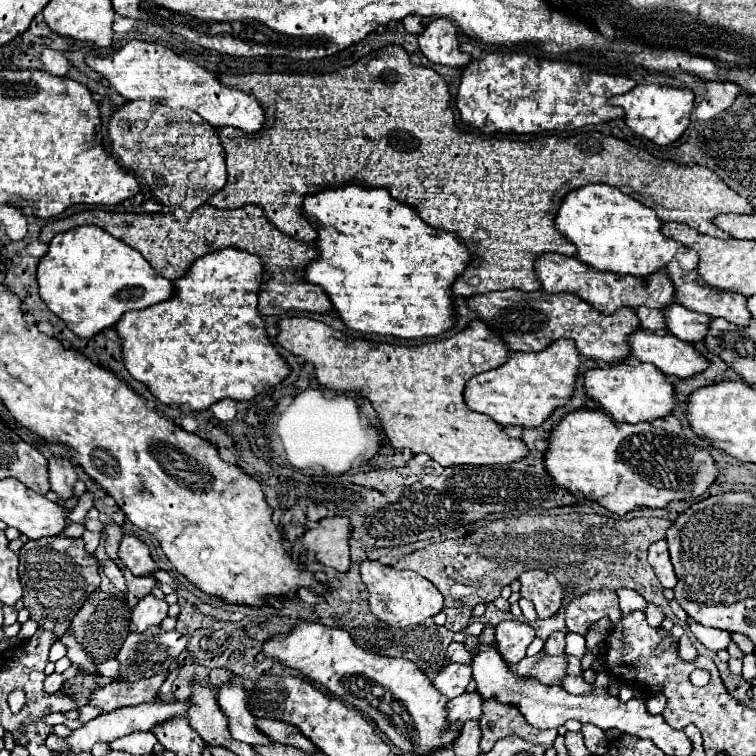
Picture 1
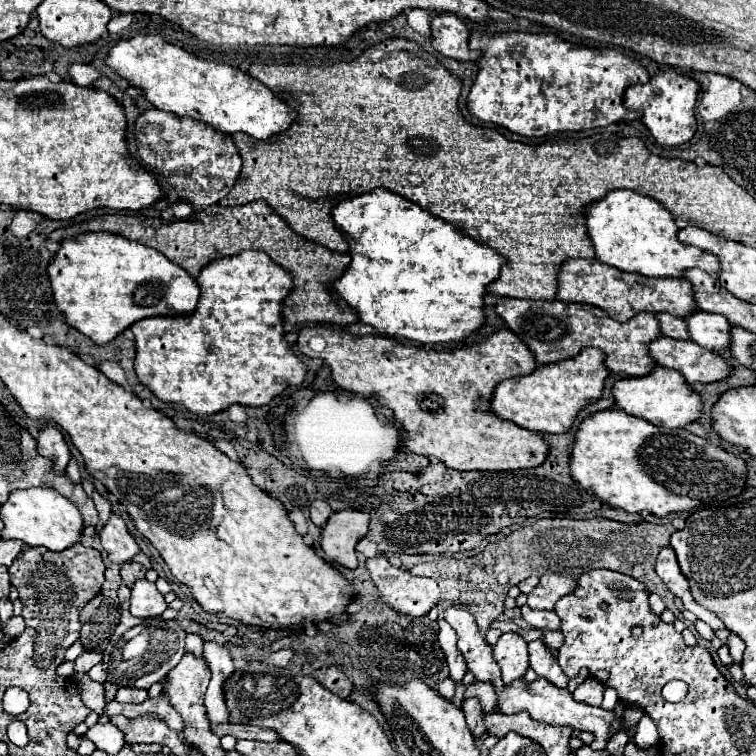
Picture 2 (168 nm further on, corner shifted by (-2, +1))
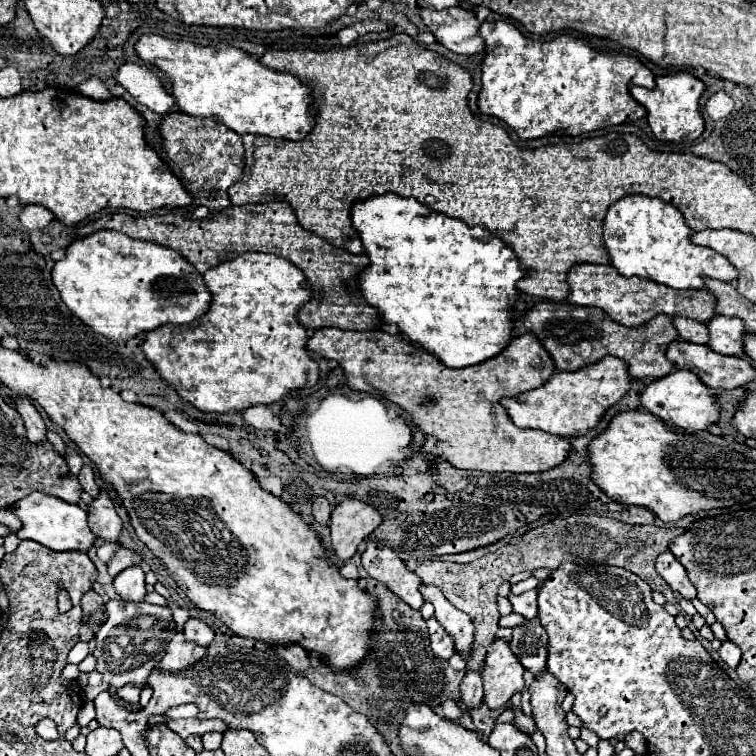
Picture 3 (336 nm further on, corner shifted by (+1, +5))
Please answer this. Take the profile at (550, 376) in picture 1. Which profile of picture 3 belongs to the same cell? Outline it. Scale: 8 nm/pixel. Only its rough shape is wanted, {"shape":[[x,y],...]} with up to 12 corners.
{"shape":[[627,363],[555,371],[501,405],[517,427],[585,435],[629,391]]}

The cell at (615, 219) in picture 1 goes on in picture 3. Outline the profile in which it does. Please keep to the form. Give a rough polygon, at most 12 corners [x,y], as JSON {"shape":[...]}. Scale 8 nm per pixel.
{"shape":[[627,195],[609,207],[611,265],[673,289],[737,269],[691,243],[671,203]]}

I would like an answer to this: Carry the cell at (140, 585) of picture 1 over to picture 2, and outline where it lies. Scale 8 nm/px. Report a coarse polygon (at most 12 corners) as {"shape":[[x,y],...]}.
{"shape":[[124,563],[122,581],[132,585],[144,579],[146,569],[140,563]]}

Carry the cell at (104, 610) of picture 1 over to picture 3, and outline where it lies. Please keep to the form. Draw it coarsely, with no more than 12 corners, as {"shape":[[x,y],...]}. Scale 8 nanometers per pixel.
{"shape":[[93,589],[81,599],[81,641],[93,641],[107,621],[105,601]]}

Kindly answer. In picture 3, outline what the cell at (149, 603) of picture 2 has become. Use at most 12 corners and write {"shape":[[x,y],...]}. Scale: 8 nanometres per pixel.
{"shape":[[139,565],[115,577],[123,601],[145,601],[145,573]]}

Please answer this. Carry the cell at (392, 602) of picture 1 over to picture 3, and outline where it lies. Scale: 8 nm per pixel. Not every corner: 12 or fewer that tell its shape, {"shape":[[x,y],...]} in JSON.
{"shape":[[369,541],[361,555],[369,577],[411,609],[425,603],[419,575],[397,553]]}

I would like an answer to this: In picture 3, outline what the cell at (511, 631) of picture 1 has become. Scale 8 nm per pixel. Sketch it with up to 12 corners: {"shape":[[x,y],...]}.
{"shape":[[507,639],[487,647],[485,703],[509,703],[523,689],[523,665]]}

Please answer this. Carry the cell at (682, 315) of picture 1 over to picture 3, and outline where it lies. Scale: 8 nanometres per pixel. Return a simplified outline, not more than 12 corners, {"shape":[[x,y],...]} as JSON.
{"shape":[[715,315],[705,323],[709,347],[723,355],[743,353],[745,325]]}

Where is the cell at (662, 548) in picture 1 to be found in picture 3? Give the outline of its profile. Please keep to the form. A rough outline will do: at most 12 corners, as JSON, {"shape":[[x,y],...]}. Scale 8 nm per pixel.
{"shape":[[671,551],[657,557],[655,569],[675,593],[693,601],[697,589]]}

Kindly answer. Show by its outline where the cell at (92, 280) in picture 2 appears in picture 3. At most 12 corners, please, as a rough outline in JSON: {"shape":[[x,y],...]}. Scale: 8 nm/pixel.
{"shape":[[119,231],[53,265],[71,313],[109,341],[209,309],[181,253]]}

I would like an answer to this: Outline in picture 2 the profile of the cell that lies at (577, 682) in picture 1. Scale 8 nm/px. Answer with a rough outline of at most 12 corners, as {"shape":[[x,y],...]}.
{"shape":[[530,641],[530,667],[560,687],[568,677],[542,641]]}

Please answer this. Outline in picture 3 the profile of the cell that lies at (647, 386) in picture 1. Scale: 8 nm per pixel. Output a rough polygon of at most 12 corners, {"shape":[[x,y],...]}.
{"shape":[[675,369],[639,391],[645,411],[685,431],[719,405],[695,373]]}

